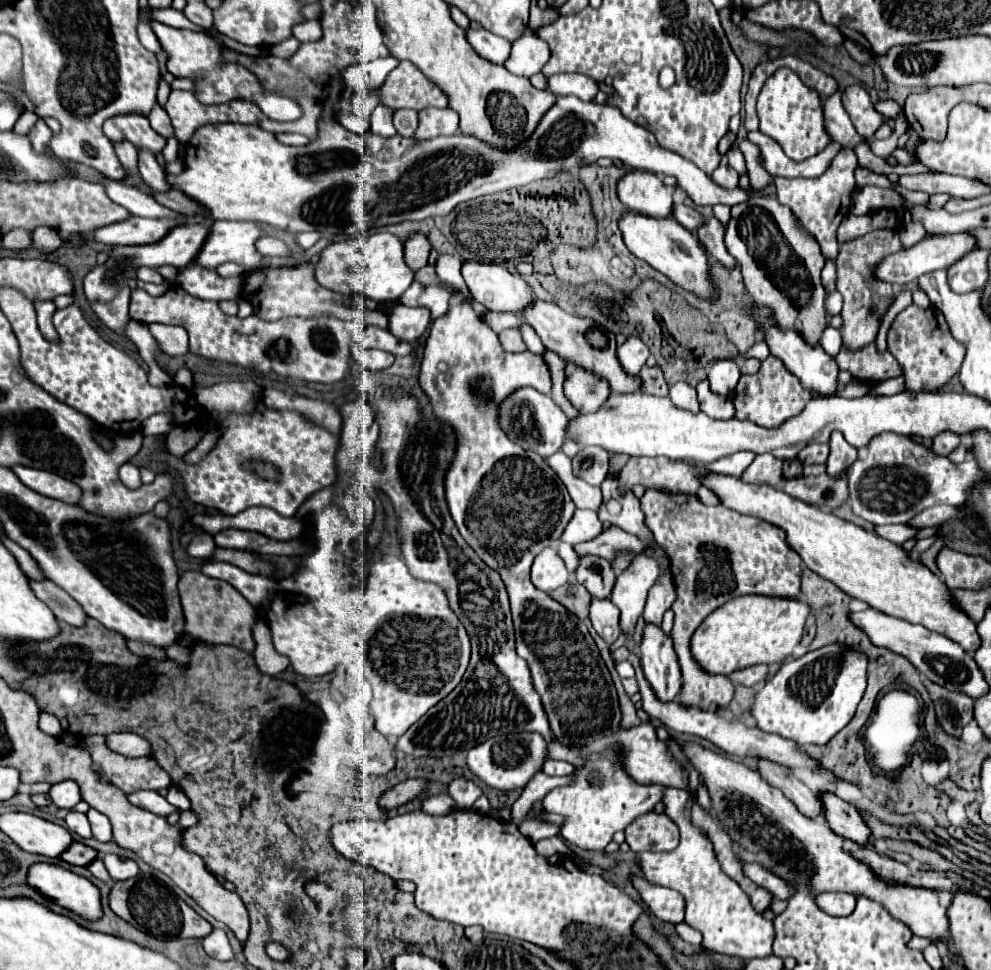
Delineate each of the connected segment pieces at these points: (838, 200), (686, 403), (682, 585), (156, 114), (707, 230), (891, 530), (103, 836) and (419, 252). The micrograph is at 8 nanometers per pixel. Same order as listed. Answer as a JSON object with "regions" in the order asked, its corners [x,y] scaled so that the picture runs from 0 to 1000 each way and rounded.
{"regions":[[[[750,144],[746,148],[748,157],[752,159],[752,167],[754,167],[754,175],[756,175],[756,186],[758,192],[762,196],[768,196],[774,190],[780,190],[784,194],[784,206],[792,212],[796,212],[802,223],[808,227],[808,231],[824,245],[828,260],[835,268],[843,268],[847,262],[847,249],[845,249],[844,238],[851,225],[851,221],[857,219],[859,212],[859,202],[863,198],[863,184],[861,177],[865,173],[865,159],[859,153],[849,153],[847,159],[841,163],[839,171],[835,173],[832,179],[828,179],[826,184],[814,184],[814,186],[802,186],[802,184],[786,184],[786,181],[778,181],[770,171],[766,171],[764,161],[767,155],[758,148],[756,144]]],[[[683,394],[675,400],[675,410],[683,421],[695,423],[695,425],[705,425],[705,412],[703,412],[703,404],[697,396],[693,394]]],[[[651,505],[647,526],[663,563],[667,563],[677,577],[677,592],[683,608],[683,616],[677,625],[681,631],[677,658],[689,693],[685,724],[701,726],[709,732],[715,732],[719,726],[734,728],[740,718],[740,705],[732,695],[715,695],[701,682],[697,674],[697,656],[721,627],[742,614],[772,612],[804,616],[808,612],[806,571],[794,561],[794,553],[788,544],[732,522],[711,522],[701,509]]],[[[156,107],[156,111],[152,113],[152,118],[150,118],[150,128],[152,128],[152,132],[154,132],[158,138],[162,138],[164,142],[173,142],[173,140],[175,140],[173,122],[171,122],[171,118],[169,118],[160,107]]],[[[721,223],[713,225],[711,231],[703,237],[703,243],[705,243],[707,252],[711,254],[713,262],[724,266],[732,276],[740,278],[742,276],[742,268],[738,266],[738,262],[734,260],[734,256],[730,252],[730,241],[732,241],[732,233]]],[[[897,540],[897,542],[885,542],[883,548],[903,561],[911,561],[917,555],[921,555],[927,548],[927,544],[921,544],[917,540]]],[[[90,833],[88,843],[90,843],[92,856],[94,856],[94,864],[98,864],[102,868],[110,868],[112,866],[112,849],[110,849],[110,843],[104,841],[102,837],[94,835],[94,833]]],[[[419,241],[415,243],[411,249],[409,249],[409,270],[411,274],[421,280],[423,276],[431,274],[431,266],[433,266],[433,247],[425,241]]]]}

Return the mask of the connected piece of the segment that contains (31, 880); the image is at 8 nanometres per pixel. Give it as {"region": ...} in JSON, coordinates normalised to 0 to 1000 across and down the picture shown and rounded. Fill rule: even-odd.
{"region":[[[33,891],[27,901],[27,911],[39,918],[43,924],[55,928],[60,934],[74,938],[88,948],[96,948],[102,942],[98,913],[64,893]]]}

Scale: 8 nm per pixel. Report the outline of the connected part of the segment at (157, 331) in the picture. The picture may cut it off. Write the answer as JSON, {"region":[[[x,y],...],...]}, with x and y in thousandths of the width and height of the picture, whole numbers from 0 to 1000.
{"region":[[[150,334],[152,344],[156,351],[160,351],[162,359],[171,367],[185,367],[191,363],[189,357],[189,342],[183,336],[173,336],[173,334]]]}

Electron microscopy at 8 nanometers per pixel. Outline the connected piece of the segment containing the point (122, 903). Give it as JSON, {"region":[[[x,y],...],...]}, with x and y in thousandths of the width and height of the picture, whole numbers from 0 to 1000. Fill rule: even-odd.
{"region":[[[140,901],[136,905],[116,909],[110,922],[110,932],[120,946],[132,951],[138,959],[156,967],[207,967],[215,959],[207,946],[203,946],[195,936],[191,936],[181,924],[177,924],[152,901]]]}

